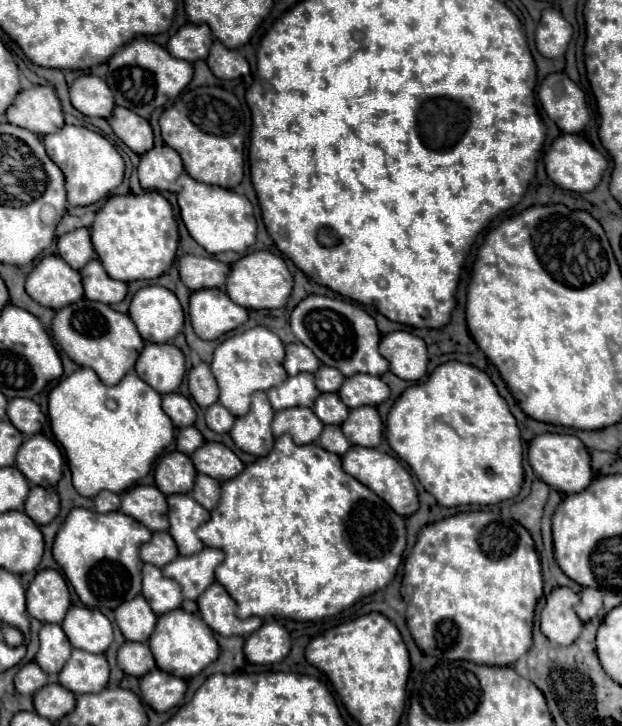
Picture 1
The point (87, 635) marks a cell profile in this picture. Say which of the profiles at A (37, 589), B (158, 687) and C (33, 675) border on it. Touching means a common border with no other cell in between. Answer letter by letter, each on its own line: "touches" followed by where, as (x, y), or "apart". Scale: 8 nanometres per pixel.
A: touches (65, 614)
B: apart
C: apart

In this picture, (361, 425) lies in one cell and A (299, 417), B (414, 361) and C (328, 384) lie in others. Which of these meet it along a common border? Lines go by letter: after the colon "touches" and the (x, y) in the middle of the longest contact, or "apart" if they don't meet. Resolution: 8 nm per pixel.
A: apart
B: apart
C: apart

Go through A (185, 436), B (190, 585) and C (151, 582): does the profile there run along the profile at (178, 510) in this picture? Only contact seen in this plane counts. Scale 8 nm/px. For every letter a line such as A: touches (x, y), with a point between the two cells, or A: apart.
A: apart
B: touches (192, 554)
C: apart

